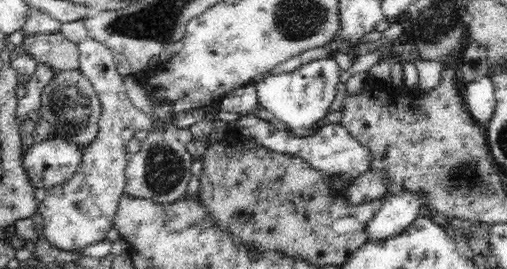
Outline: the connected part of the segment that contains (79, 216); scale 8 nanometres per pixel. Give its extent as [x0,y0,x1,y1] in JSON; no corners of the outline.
[38,38,163,252]

